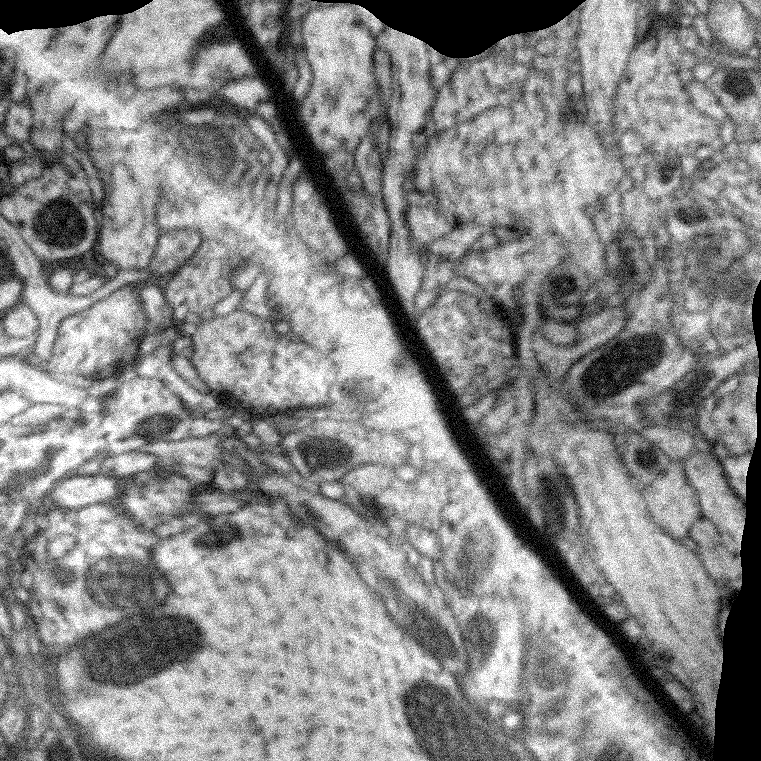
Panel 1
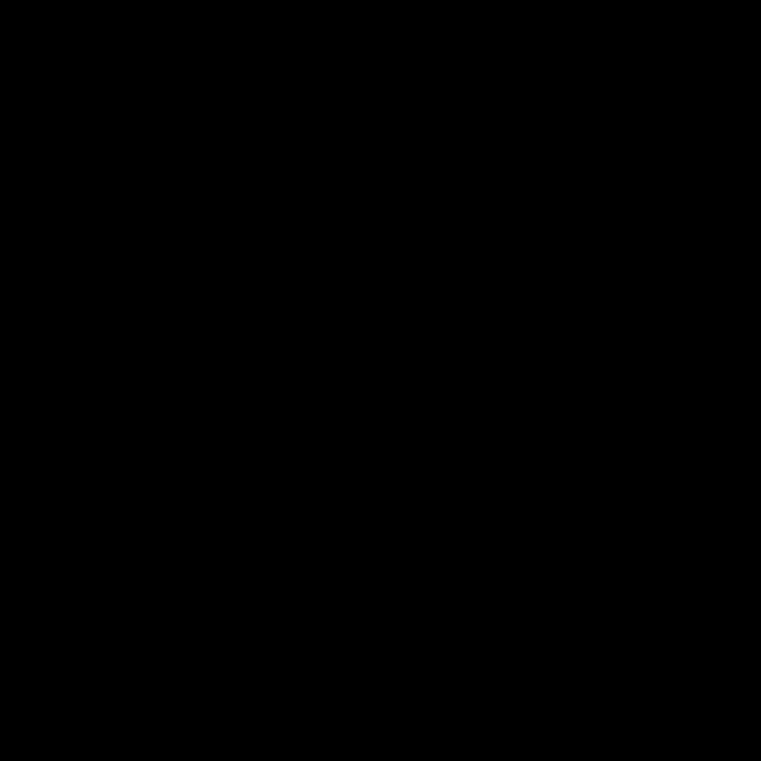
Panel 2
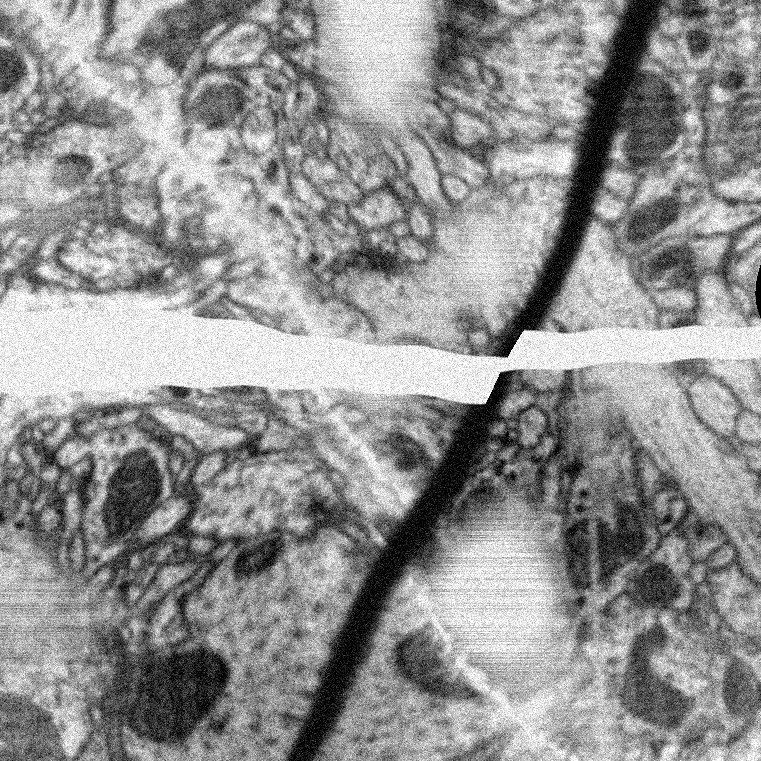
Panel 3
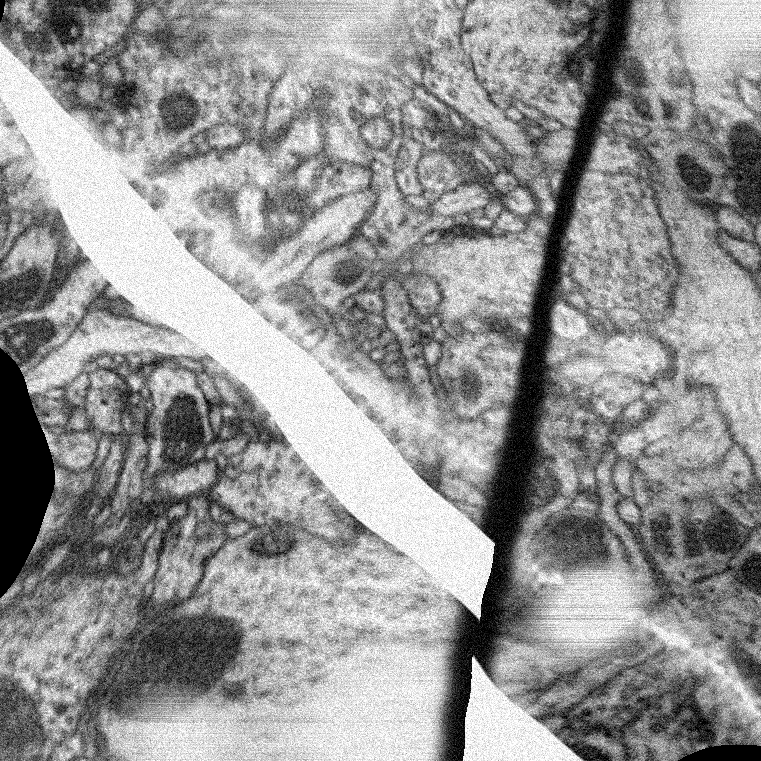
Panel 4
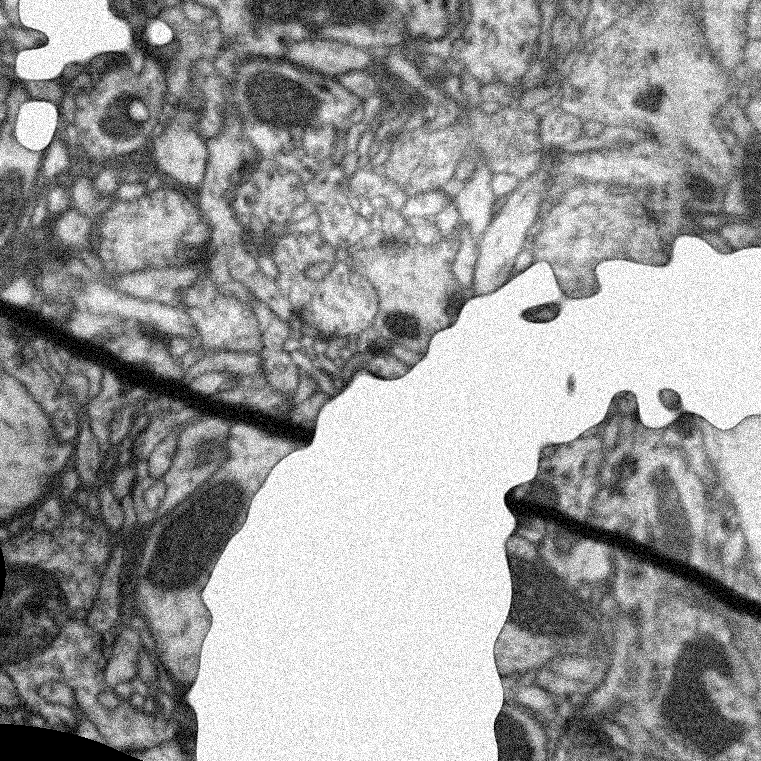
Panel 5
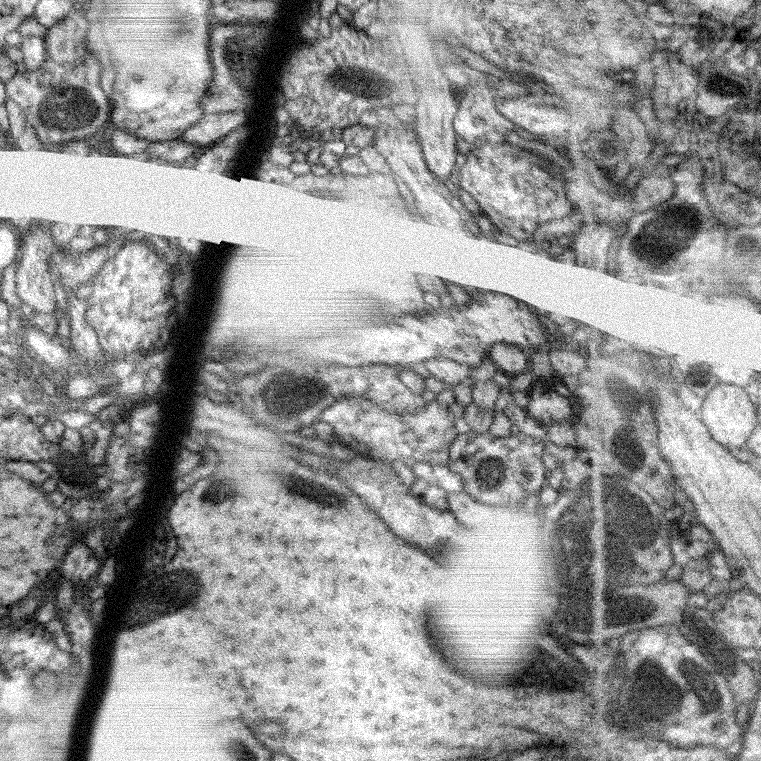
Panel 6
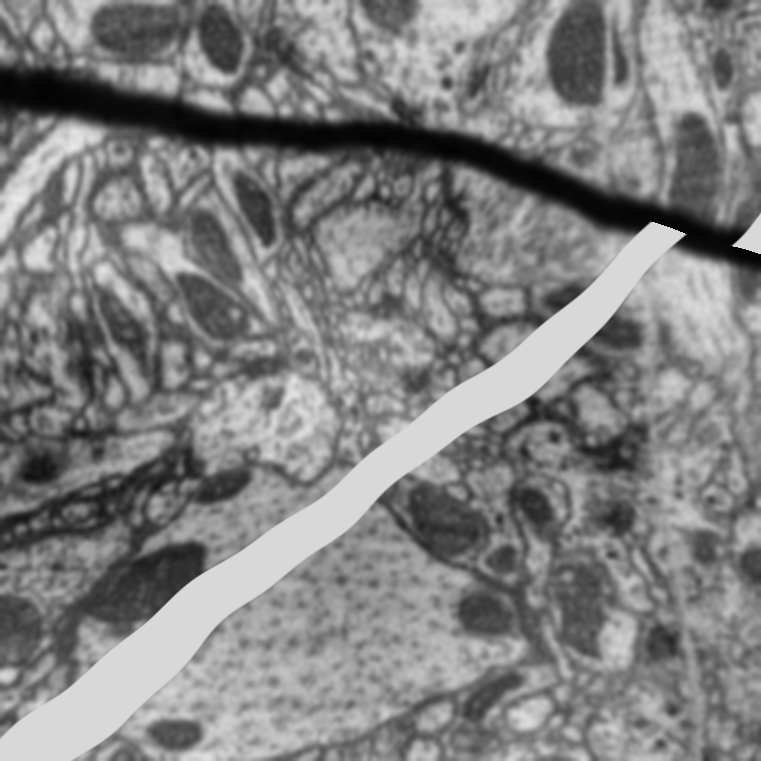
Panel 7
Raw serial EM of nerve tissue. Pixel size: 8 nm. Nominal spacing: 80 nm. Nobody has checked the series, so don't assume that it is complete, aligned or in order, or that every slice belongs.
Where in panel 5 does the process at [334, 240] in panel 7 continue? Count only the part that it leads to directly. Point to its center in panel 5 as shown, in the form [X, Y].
[416, 294]

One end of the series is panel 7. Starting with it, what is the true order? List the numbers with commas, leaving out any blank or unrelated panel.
7, 4, 3, 5, 1, 6

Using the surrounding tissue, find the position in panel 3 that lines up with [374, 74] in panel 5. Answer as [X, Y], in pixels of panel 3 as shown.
[282, 48]

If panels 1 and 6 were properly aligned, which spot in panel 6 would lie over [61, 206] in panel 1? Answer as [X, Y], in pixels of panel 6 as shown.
[75, 88]

